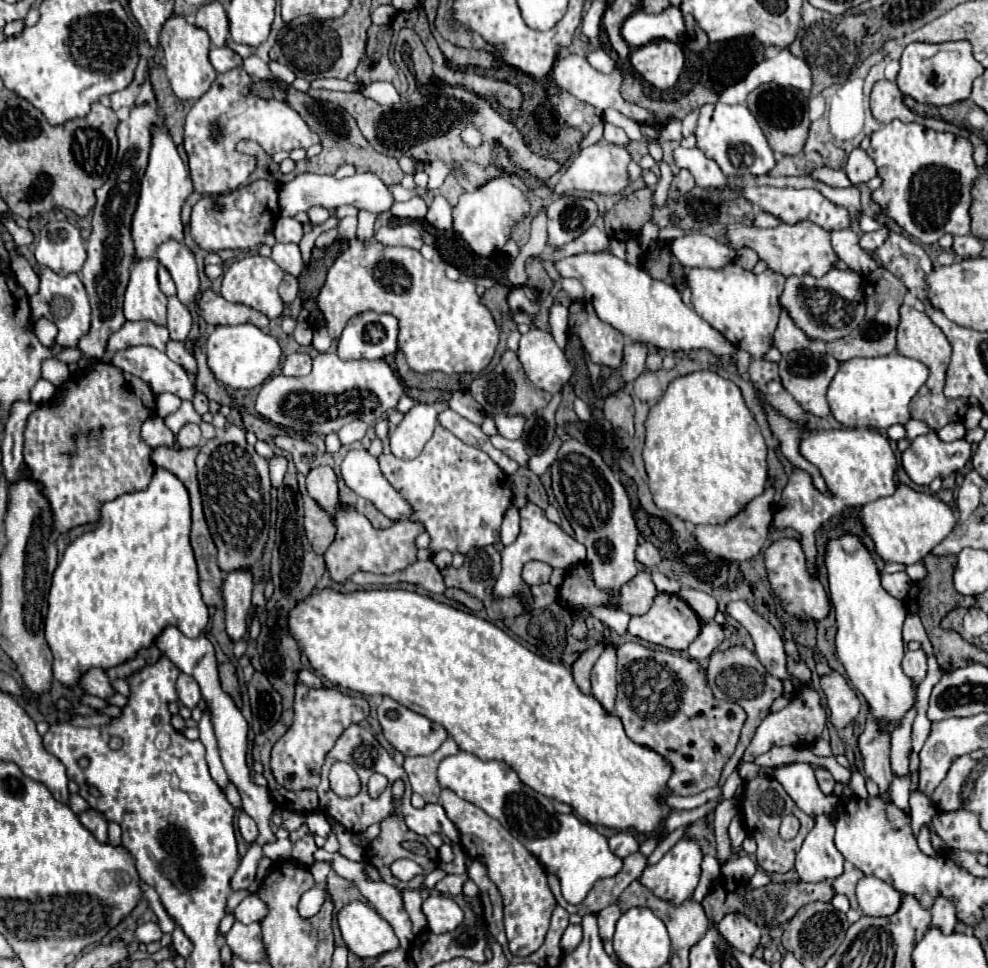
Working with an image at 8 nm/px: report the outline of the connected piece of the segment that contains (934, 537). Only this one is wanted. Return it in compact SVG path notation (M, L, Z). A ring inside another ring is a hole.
M900 481L894 495L856 507L852 517L862 523L864 533L874 541L876 553L884 559L884 563L892 561L902 565L922 561L922 557L928 555L956 525L956 517L944 501L940 501L936 495L914 491Z

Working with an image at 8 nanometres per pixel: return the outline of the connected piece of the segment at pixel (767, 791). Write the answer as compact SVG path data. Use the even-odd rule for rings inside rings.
M754 777L750 781L746 781L746 791L744 797L740 799L740 813L744 817L744 829L748 831L748 835L752 835L758 843L758 863L766 873L788 873L794 867L794 857L800 851L800 845L806 837L806 833L814 827L814 817L798 811L798 807L794 805L794 801L786 795L786 791L782 789L782 785L774 779L774 777ZM786 815L796 815L800 821L800 831L794 839L790 841L782 841L778 837L778 827L782 817Z

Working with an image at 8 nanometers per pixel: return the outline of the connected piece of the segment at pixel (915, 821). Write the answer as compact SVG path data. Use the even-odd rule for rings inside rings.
M914 771L910 779L912 779L910 781L910 807L912 807L910 819L912 819L914 837L918 837L918 831L922 829L922 825L928 825L936 815L936 807L930 803L926 795L922 795L922 791L918 791L918 771Z

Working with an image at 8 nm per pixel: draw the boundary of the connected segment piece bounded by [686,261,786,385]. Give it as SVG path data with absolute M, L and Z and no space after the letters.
M728 263L722 269L694 267L686 269L686 283L692 291L694 311L710 323L718 333L722 333L732 345L744 349L752 355L752 365L748 369L750 377L758 385L766 385L770 379L778 377L778 363L764 361L764 353L772 347L772 337L780 317L778 297L782 293L786 277L766 269L760 275L754 275L748 269L742 269L738 263Z

